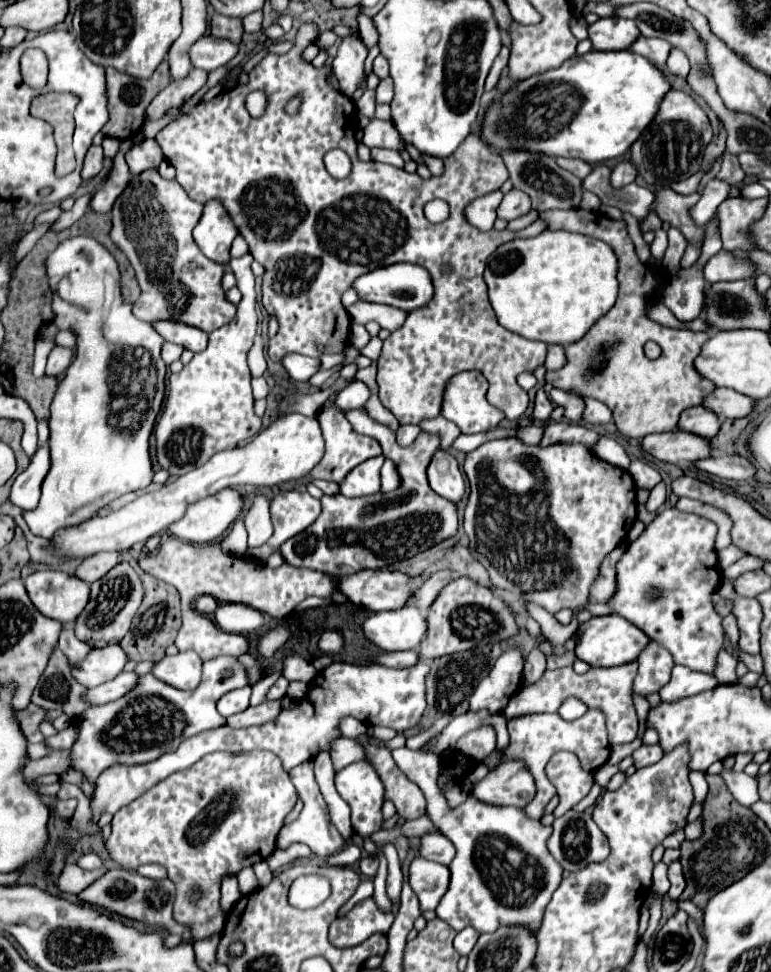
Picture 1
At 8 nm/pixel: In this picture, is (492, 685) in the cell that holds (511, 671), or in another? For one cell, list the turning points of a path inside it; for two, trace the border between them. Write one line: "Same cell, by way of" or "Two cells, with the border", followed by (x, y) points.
Same cell, by way of (498, 673)

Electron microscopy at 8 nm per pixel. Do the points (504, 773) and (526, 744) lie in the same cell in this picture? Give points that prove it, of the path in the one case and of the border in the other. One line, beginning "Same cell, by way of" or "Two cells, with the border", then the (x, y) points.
Two cells, with the border (489, 770), (494, 769), (494, 767), (497, 767), (501, 762), (509, 758), (524, 760), (525, 764), (531, 769), (537, 785), (536, 796), (528, 805)

